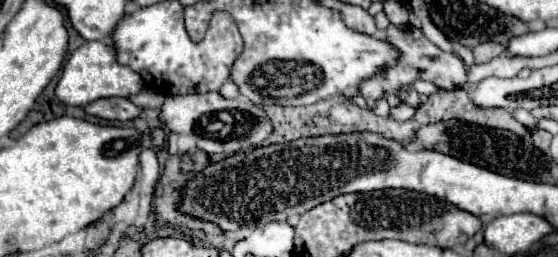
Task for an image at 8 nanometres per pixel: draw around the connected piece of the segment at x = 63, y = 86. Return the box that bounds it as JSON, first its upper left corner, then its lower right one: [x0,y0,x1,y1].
[56,42,144,106]

